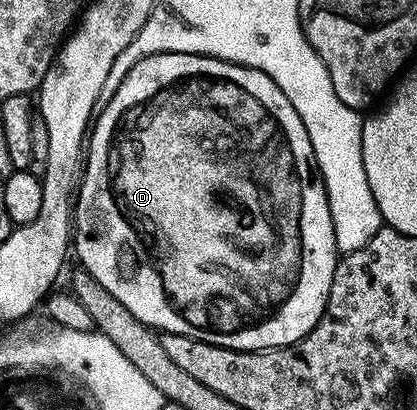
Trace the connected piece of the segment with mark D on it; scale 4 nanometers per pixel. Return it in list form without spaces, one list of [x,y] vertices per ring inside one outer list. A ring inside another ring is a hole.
[[[168,50],[168,51],[166,51],[166,52],[156,52],[156,53],[155,53],[155,55],[153,55],[153,56],[147,56],[147,57],[146,57],[146,58],[145,58],[145,59],[144,59],[144,60],[142,60],[142,61],[141,61],[141,62],[137,62],[137,63],[136,63],[136,64],[135,64],[135,65],[134,65],[134,66],[132,66],[132,67],[131,67],[131,68],[130,68],[130,69],[129,69],[129,71],[127,71],[127,73],[126,73],[126,74],[125,74],[125,78],[124,78],[124,79],[123,79],[123,80],[120,80],[120,82],[119,82],[119,86],[118,86],[118,88],[116,88],[116,89],[115,89],[115,92],[114,92],[114,94],[112,94],[112,95],[111,95],[111,96],[110,96],[110,98],[109,98],[109,99],[108,99],[108,100],[107,100],[107,101],[106,101],[106,103],[104,103],[104,104],[103,104],[103,105],[102,105],[102,108],[101,108],[101,111],[100,111],[100,112],[99,112],[99,113],[98,113],[98,115],[96,115],[96,116],[95,116],[95,117],[94,117],[94,120],[93,120],[93,127],[92,127],[92,128],[91,128],[91,129],[90,129],[90,132],[89,132],[89,143],[88,143],[88,144],[87,144],[87,145],[86,145],[86,148],[85,148],[85,167],[84,167],[84,169],[83,169],[83,175],[82,175],[82,177],[81,177],[81,179],[80,179],[80,182],[79,182],[79,187],[78,187],[78,189],[77,189],[77,199],[76,199],[76,200],[75,200],[75,201],[74,201],[74,204],[73,204],[73,232],[74,232],[74,236],[73,236],[73,252],[74,252],[74,255],[75,255],[75,252],[76,252],[76,254],[77,254],[77,255],[79,255],[79,260],[80,260],[80,262],[81,262],[81,263],[83,263],[83,264],[80,264],[80,265],[82,265],[82,267],[83,267],[83,268],[84,268],[84,269],[85,269],[85,270],[86,270],[86,272],[87,272],[87,273],[88,273],[88,274],[89,274],[89,275],[91,275],[91,276],[92,276],[92,277],[93,277],[93,278],[97,278],[97,282],[101,282],[101,286],[105,286],[105,290],[109,290],[109,294],[113,294],[113,298],[117,298],[117,302],[121,302],[121,306],[125,306],[125,310],[129,310],[129,314],[133,314],[133,318],[137,318],[137,319],[138,319],[138,320],[139,320],[139,321],[140,321],[140,322],[141,322],[141,323],[142,323],[142,324],[146,324],[146,325],[147,325],[147,327],[148,327],[148,328],[150,328],[150,329],[152,329],[152,330],[158,330],[158,331],[159,331],[159,332],[160,332],[160,333],[165,333],[165,332],[172,332],[172,333],[173,333],[173,334],[185,334],[185,335],[186,335],[186,336],[188,336],[188,337],[189,337],[189,338],[197,338],[197,339],[198,339],[198,340],[204,340],[204,341],[205,341],[205,342],[209,342],[209,343],[210,343],[210,344],[216,344],[216,345],[217,345],[217,346],[221,346],[221,347],[222,347],[222,348],[236,348],[236,349],[237,349],[237,350],[241,350],[241,351],[242,351],[242,352],[258,352],[258,351],[260,351],[260,350],[262,350],[262,349],[264,349],[264,348],[284,348],[284,346],[285,346],[285,345],[287,345],[287,344],[295,344],[295,343],[296,343],[296,342],[297,342],[297,341],[299,341],[299,340],[303,340],[303,339],[305,339],[305,337],[307,337],[307,335],[309,335],[309,334],[310,334],[310,332],[312,332],[312,330],[313,330],[313,329],[314,329],[314,328],[315,328],[315,327],[316,327],[316,326],[317,326],[317,322],[318,322],[318,321],[319,321],[319,319],[320,319],[320,318],[321,318],[321,314],[322,314],[322,313],[323,313],[323,311],[324,311],[324,310],[325,310],[325,306],[326,306],[326,305],[327,305],[327,299],[328,299],[328,298],[329,298],[329,286],[330,286],[330,285],[331,285],[331,283],[332,283],[332,282],[333,282],[333,270],[334,270],[334,269],[335,269],[335,265],[336,265],[336,263],[337,263],[337,249],[336,249],[336,246],[335,246],[335,231],[334,231],[334,230],[333,230],[333,218],[332,218],[332,217],[331,217],[331,211],[330,211],[330,210],[329,210],[329,202],[328,202],[328,201],[327,201],[327,188],[326,188],[326,187],[325,187],[325,186],[324,186],[324,184],[323,184],[323,177],[322,177],[322,176],[320,176],[320,174],[319,174],[319,165],[318,165],[318,164],[316,164],[316,163],[315,163],[315,151],[314,151],[314,150],[313,150],[313,146],[312,146],[312,145],[311,145],[311,139],[310,139],[310,138],[309,138],[309,134],[308,134],[308,133],[307,133],[307,131],[306,131],[306,130],[305,130],[305,126],[304,126],[304,125],[303,125],[303,123],[302,123],[302,122],[301,122],[301,118],[300,118],[300,117],[299,117],[299,115],[298,115],[298,114],[297,114],[297,110],[293,110],[293,106],[292,106],[292,105],[291,105],[291,103],[290,103],[290,102],[289,102],[289,98],[285,98],[285,96],[284,96],[284,95],[283,95],[283,92],[282,92],[282,91],[281,91],[281,89],[279,89],[279,87],[278,87],[278,86],[277,86],[277,82],[273,82],[273,78],[269,78],[269,77],[268,77],[268,76],[267,76],[267,75],[266,75],[266,74],[264,74],[264,72],[262,72],[262,71],[261,71],[261,70],[257,70],[257,69],[256,69],[256,68],[246,68],[246,66],[245,66],[245,65],[244,65],[244,64],[234,64],[234,63],[233,63],[233,62],[229,62],[229,61],[228,61],[228,60],[219,60],[219,59],[218,59],[218,58],[216,58],[216,56],[198,56],[198,55],[197,55],[197,54],[189,54],[189,53],[188,53],[188,52],[180,52],[180,51],[178,51],[178,50]],[[289,236],[293,236],[293,240],[297,240],[297,248],[291,248],[291,246],[289,246],[289,244],[287,244],[287,240],[289,240]],[[265,238],[267,238],[267,240],[271,240],[271,238],[273,238],[273,240],[281,240],[281,242],[277,242],[277,244],[269,244],[269,242],[267,242],[267,244],[265,244]]]

